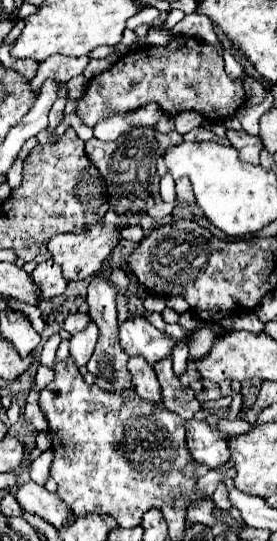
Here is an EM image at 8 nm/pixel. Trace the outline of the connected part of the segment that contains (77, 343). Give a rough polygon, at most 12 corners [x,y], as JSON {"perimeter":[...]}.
{"perimeter":[[95,322],[71,336],[71,356],[85,366],[95,350]]}

